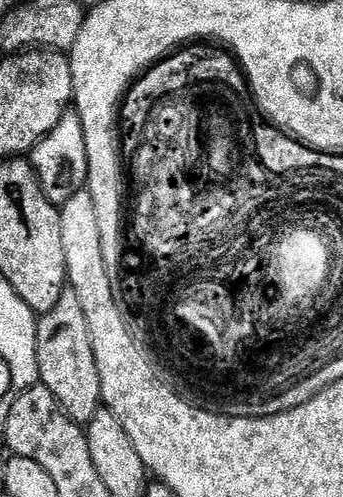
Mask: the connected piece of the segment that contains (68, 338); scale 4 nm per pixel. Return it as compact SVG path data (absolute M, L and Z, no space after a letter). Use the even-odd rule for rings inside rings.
M66 288L59 296L59 304L55 304L55 308L51 308L51 312L40 315L37 324L37 355L39 356L40 385L49 389L51 396L55 396L55 400L73 422L82 426L88 425L102 405L99 368L95 364L94 349L91 348L87 318L83 316L82 305L79 304L79 298L74 290Z

